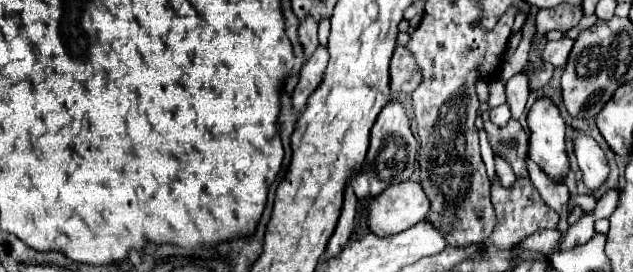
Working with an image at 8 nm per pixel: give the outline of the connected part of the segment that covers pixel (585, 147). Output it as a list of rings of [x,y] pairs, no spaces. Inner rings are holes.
[[[576,131],[574,155],[578,159],[578,167],[584,173],[584,183],[590,187],[590,193],[596,193],[598,187],[606,181],[608,171],[610,171],[604,151],[586,131]]]

